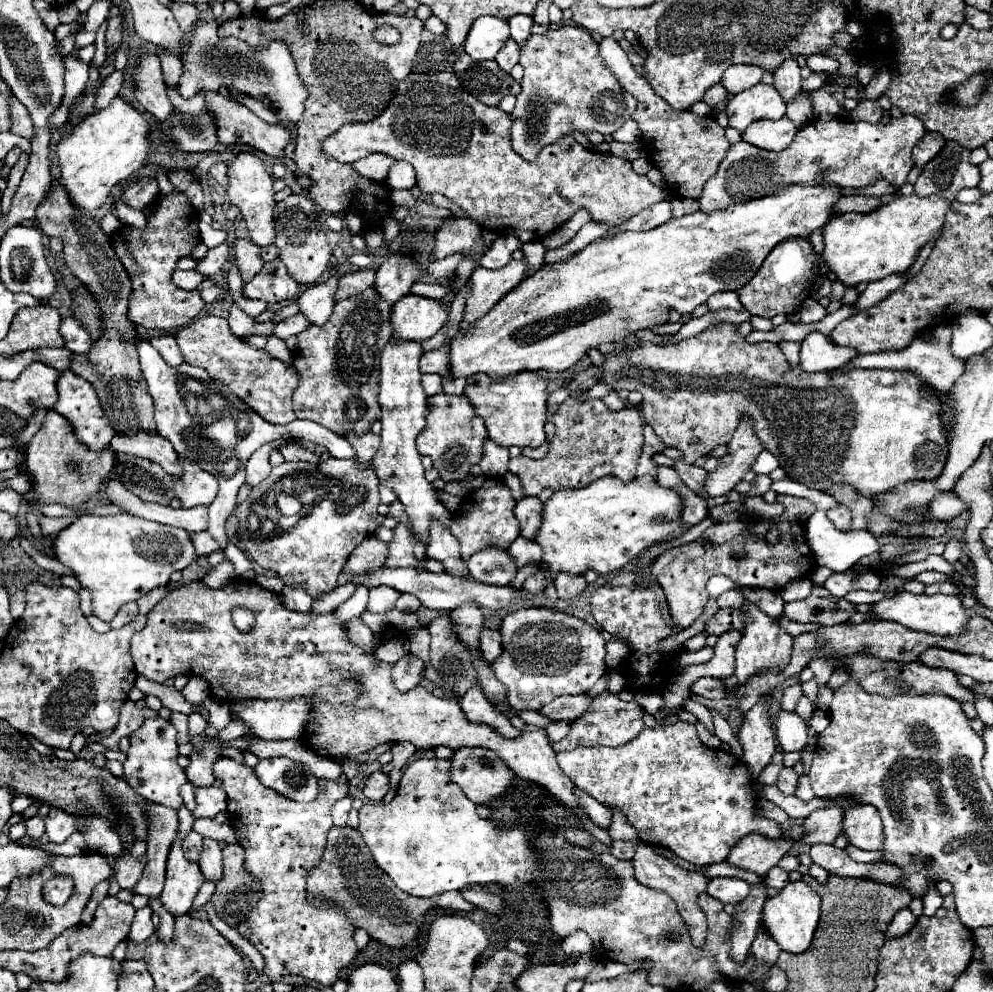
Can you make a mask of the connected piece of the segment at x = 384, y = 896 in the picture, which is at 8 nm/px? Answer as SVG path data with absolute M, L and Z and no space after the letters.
M332 826L320 864L308 872L306 890L310 898L324 896L328 900L340 902L356 928L366 930L372 938L394 948L406 946L416 936L418 928L422 926L424 912L432 906L449 906L453 910L461 911L471 911L475 908L463 898L460 891L449 891L432 898L416 898L402 892L398 886L394 886L392 878L388 878L388 874L378 868L362 834L358 830L352 830L350 826Z

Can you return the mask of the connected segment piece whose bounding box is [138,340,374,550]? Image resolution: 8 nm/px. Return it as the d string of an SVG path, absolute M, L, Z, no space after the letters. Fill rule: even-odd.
M144 340L138 342L138 356L140 356L142 374L148 382L148 392L154 398L154 408L156 408L154 420L156 420L158 434L168 438L174 444L178 454L198 462L198 466L202 466L202 470L214 474L220 484L216 500L208 506L208 514L210 514L208 532L222 546L222 550L226 548L224 524L236 506L238 488L244 484L244 466L246 466L248 458L260 446L280 440L280 438L300 438L300 440L308 440L308 442L324 446L330 452L330 456L334 456L334 458L352 460L358 466L368 466L368 468L374 466L372 462L362 462L356 456L356 450L350 446L350 442L344 436L338 436L314 422L294 420L290 424L276 426L276 424L262 420L258 414L254 414L254 410L250 410L250 406L242 404L240 398L230 394L230 390L226 390L226 386L222 386L220 382L214 382L206 370L202 370L198 366L190 366L186 362L178 368L168 366L164 362L164 358L150 346L150 342L144 342ZM196 386L204 386L204 388L200 388L200 398L196 402L196 408L192 414L188 410L186 396L196 398L196 392L198 392Z

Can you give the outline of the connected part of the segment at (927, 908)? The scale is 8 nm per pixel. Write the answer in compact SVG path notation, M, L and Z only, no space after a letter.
M934 882L928 884L928 890L926 890L922 900L924 900L924 914L926 916L932 916L942 906L942 894L938 892Z

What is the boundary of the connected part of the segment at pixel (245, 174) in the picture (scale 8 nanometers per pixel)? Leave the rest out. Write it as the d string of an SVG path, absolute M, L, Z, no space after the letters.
M254 152L234 154L232 162L228 164L226 194L228 194L230 202L240 208L252 242L258 246L274 244L274 206L276 206L276 200L274 200L274 190L272 190L272 176L268 174L264 162Z

